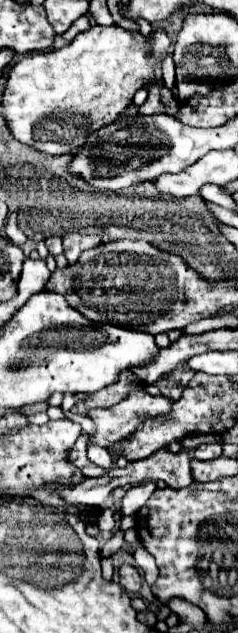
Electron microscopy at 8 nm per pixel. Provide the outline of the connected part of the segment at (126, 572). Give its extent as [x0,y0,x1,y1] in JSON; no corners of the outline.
[120,564,142,594]

